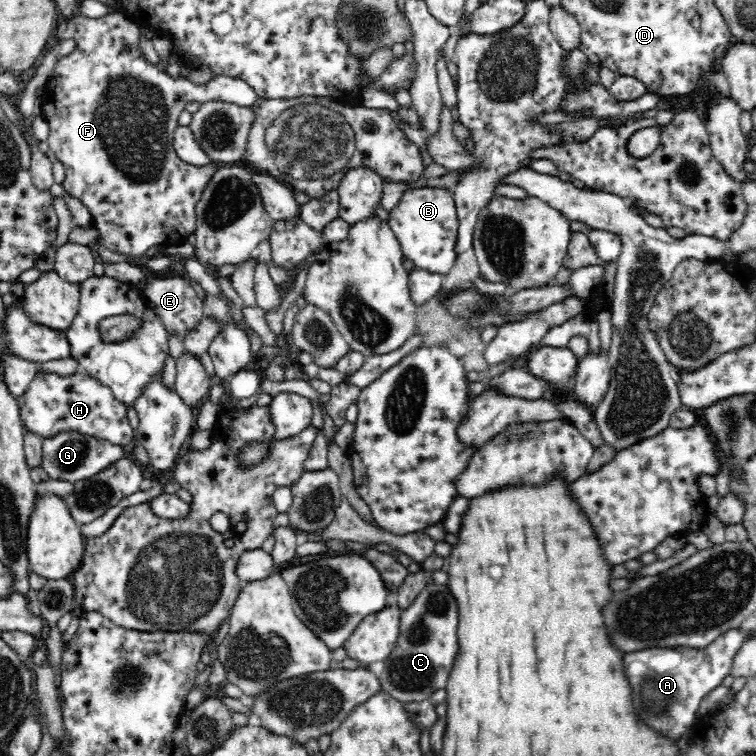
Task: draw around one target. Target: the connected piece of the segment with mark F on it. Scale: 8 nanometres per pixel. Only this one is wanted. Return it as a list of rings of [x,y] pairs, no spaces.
[[[123,12],[108,13],[102,18],[92,18],[84,15],[76,14],[69,19],[62,20],[56,27],[57,40],[72,39],[76,41],[76,46],[70,54],[65,55],[57,60],[52,76],[44,85],[42,99],[38,104],[38,111],[46,118],[49,125],[49,135],[47,142],[49,150],[58,158],[60,165],[64,166],[65,179],[62,186],[67,194],[80,199],[88,211],[92,213],[93,225],[100,234],[101,243],[109,250],[118,254],[126,254],[134,259],[144,257],[148,249],[152,247],[167,248],[172,245],[184,244],[187,242],[187,236],[191,233],[195,234],[195,226],[197,221],[197,211],[195,210],[197,202],[200,200],[204,187],[212,178],[214,172],[218,168],[215,163],[208,163],[204,166],[194,166],[186,164],[176,154],[173,145],[173,134],[176,127],[185,120],[186,103],[188,102],[208,102],[208,101],[224,101],[228,103],[238,104],[243,107],[251,107],[256,102],[257,96],[254,89],[240,78],[234,78],[226,75],[216,75],[205,84],[196,85],[194,82],[186,79],[186,77],[173,78],[166,70],[151,63],[142,55],[140,51],[141,34],[138,30],[139,24],[130,19]]]

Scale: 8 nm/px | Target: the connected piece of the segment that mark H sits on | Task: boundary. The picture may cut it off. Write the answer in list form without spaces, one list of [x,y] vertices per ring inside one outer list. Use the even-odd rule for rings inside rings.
[[[83,371],[72,376],[37,374],[17,401],[23,425],[40,438],[52,438],[60,433],[80,433],[120,446],[135,441],[125,404],[114,396],[112,389]]]

